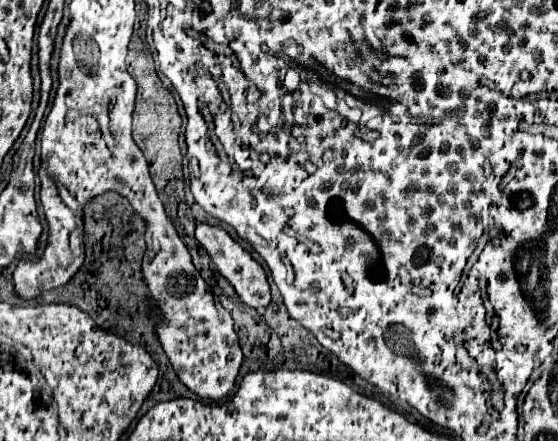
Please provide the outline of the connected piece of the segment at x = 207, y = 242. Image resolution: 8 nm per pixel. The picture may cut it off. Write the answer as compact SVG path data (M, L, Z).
M199 223L197 229L195 229L195 239L201 243L201 247L209 253L211 261L215 263L217 271L233 285L233 289L237 291L239 299L253 307L253 309L259 309L259 307L267 307L269 301L271 301L271 293L269 293L269 283L267 283L267 277L265 277L265 271L263 267L221 227L211 227L211 225L205 225L205 223Z

